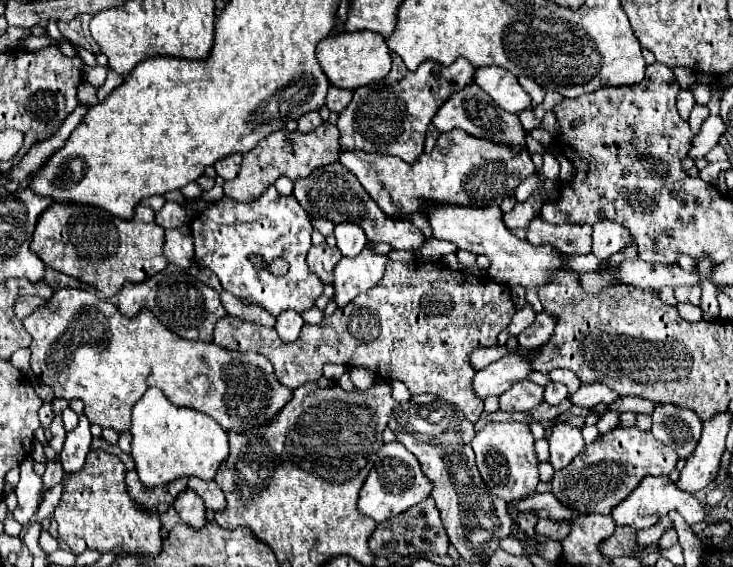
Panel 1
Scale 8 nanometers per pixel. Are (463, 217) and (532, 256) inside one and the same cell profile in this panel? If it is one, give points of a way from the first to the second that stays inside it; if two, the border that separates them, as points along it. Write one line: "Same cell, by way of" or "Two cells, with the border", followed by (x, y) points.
Same cell, by way of (527, 256)

